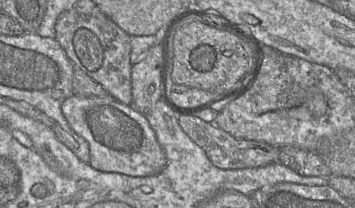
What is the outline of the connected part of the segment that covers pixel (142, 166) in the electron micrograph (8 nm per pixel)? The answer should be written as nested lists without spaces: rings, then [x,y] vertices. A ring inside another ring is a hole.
[[[73,94],[62,102],[61,110],[71,129],[88,143],[89,164],[94,169],[143,177],[156,175],[165,168],[167,158],[155,132],[145,114],[132,105],[125,105],[110,95],[87,98]]]

